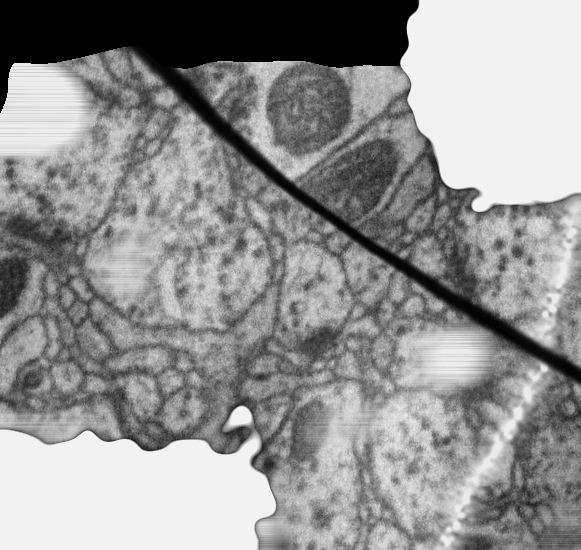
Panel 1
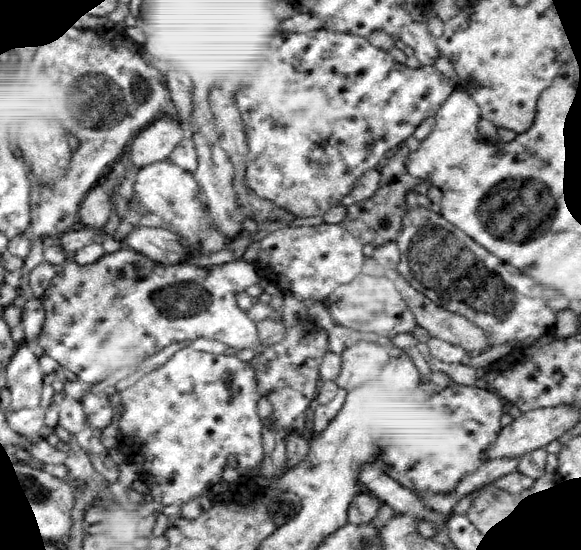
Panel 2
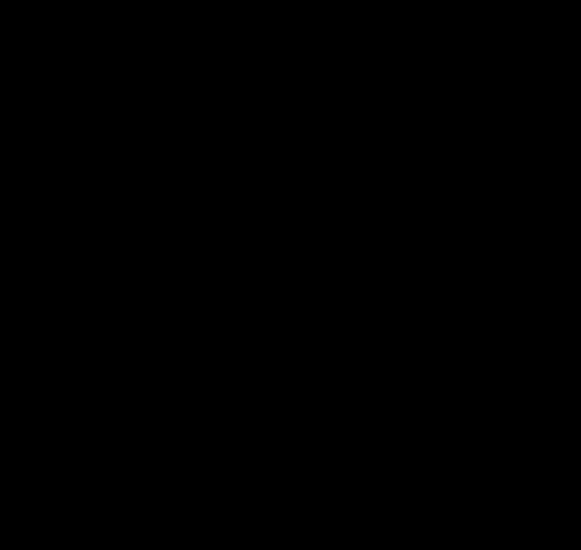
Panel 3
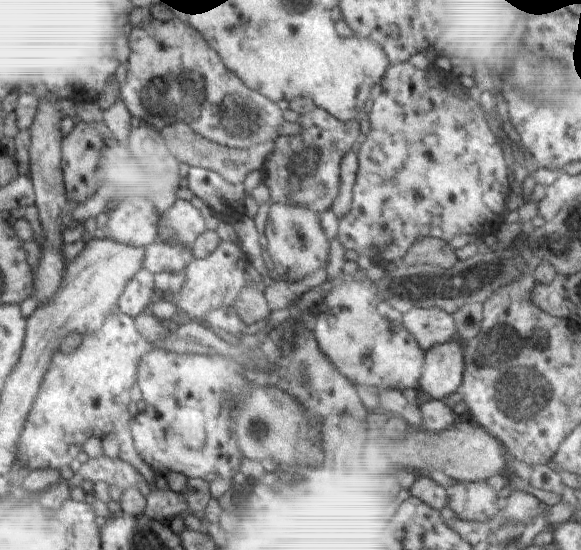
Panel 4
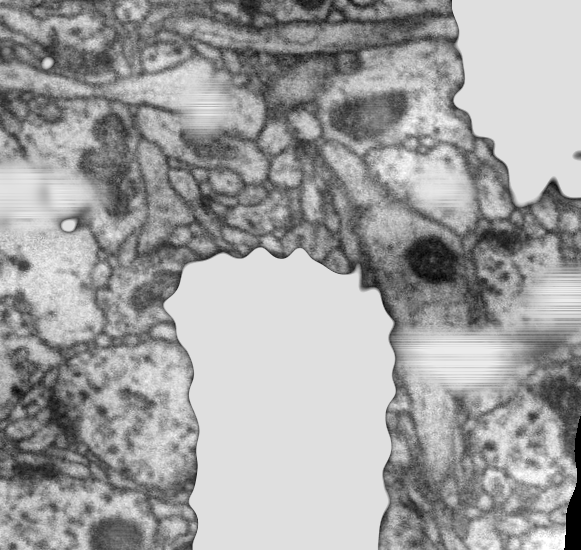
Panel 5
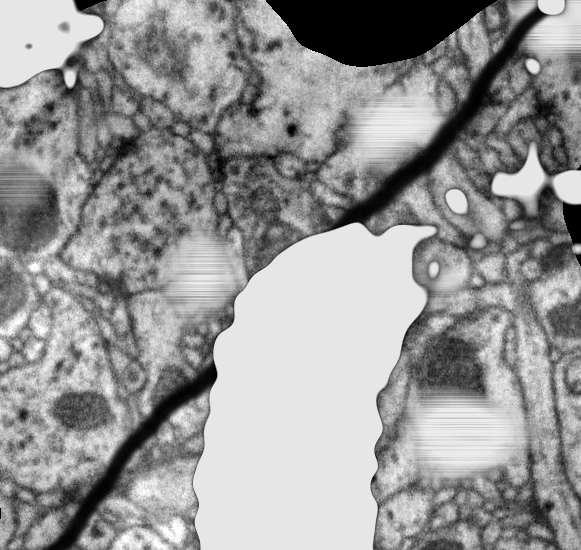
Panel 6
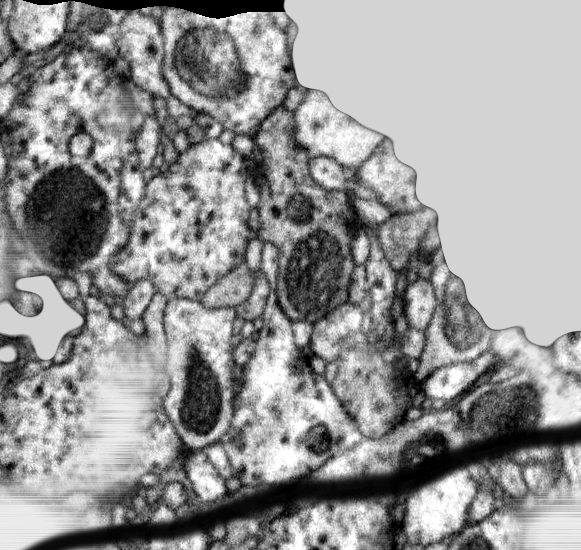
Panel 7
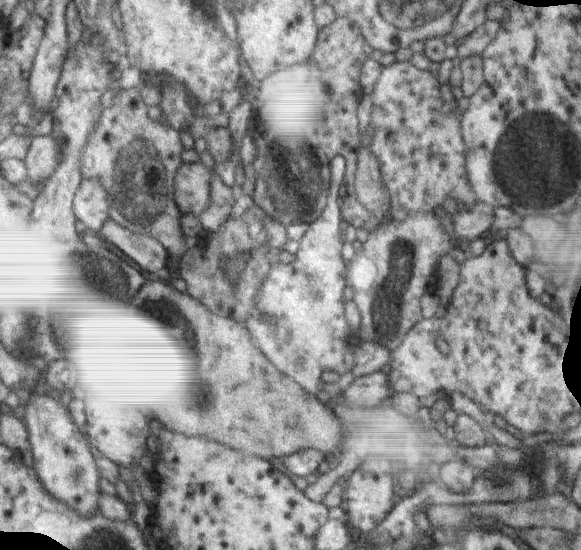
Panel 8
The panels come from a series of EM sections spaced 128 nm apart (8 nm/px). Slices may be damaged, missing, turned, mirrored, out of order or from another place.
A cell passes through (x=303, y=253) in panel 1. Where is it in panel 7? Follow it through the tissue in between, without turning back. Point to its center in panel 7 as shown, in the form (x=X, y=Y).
(x=327, y=338)

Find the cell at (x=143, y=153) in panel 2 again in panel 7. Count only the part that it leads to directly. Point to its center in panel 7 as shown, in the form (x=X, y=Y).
(x=199, y=469)

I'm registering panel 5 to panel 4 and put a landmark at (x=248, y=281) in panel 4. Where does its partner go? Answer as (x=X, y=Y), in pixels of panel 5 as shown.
(x=280, y=244)

